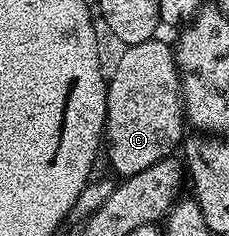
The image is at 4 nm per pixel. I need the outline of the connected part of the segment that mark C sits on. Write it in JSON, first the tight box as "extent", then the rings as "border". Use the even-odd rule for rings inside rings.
{"extent":[104,37,186,177],"border":[[[158,37],[127,46],[118,59],[112,75],[107,82],[106,92],[106,128],[104,145],[108,147],[108,159],[117,176],[130,177],[139,174],[153,163],[171,156],[183,142],[186,120],[182,108],[181,78],[175,63],[174,52],[169,42],[164,43]]]}

